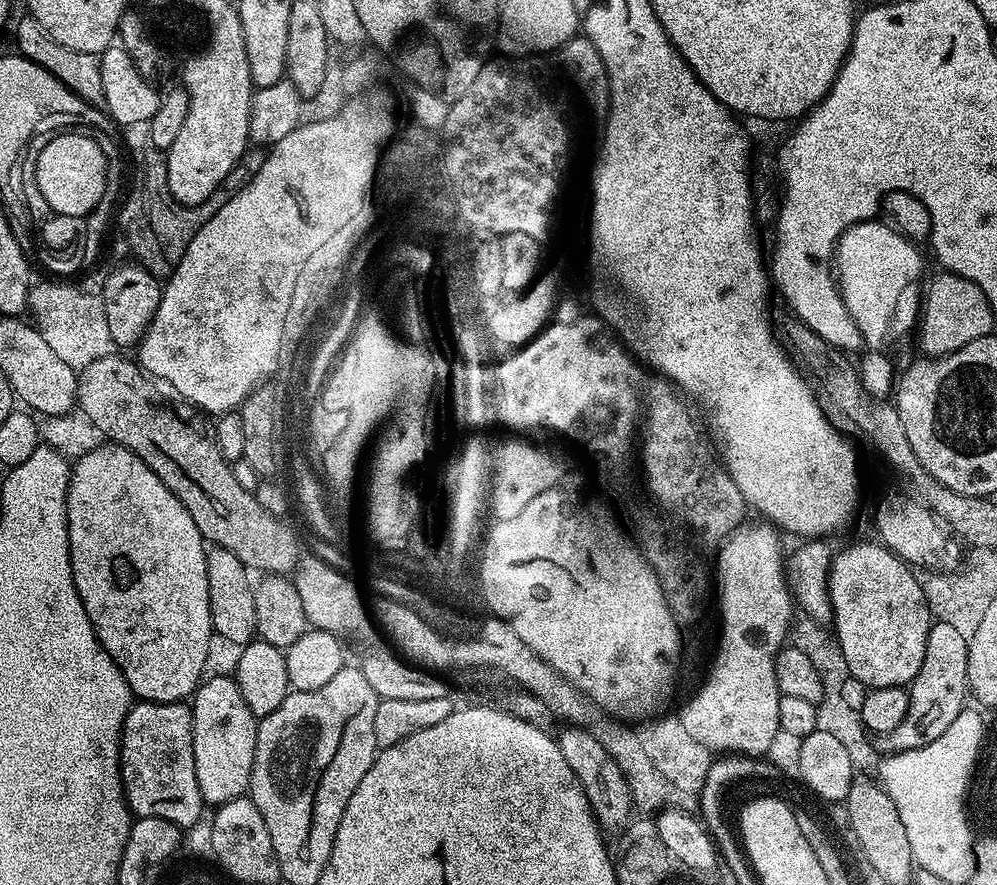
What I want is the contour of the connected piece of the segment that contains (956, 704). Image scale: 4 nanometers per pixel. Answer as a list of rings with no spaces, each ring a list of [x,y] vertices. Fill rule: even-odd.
[[[947,622],[933,623],[926,638],[926,654],[922,666],[913,678],[908,693],[908,710],[901,725],[896,726],[890,734],[879,741],[879,751],[884,754],[895,754],[914,750],[934,742],[950,727],[950,722],[963,712],[969,699],[968,687],[968,640],[962,638],[961,632]]]

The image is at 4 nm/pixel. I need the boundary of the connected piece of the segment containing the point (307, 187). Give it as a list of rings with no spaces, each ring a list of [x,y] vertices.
[[[372,86],[367,90],[360,90],[349,95],[352,97],[345,104],[341,103],[337,113],[330,118],[323,118],[322,121],[309,124],[297,123],[290,130],[290,134],[286,134],[276,144],[271,145],[269,152],[272,153],[261,162],[260,169],[249,178],[248,185],[245,188],[237,187],[232,197],[222,206],[222,210],[218,210],[218,214],[211,216],[200,229],[192,234],[188,239],[185,252],[181,254],[179,260],[175,261],[171,275],[163,281],[158,310],[138,345],[138,351],[140,351],[138,364],[148,375],[174,386],[174,390],[178,390],[182,399],[187,400],[201,413],[236,412],[240,403],[254,389],[261,387],[267,381],[264,380],[267,376],[271,377],[276,372],[272,366],[272,360],[276,360],[276,332],[280,332],[280,312],[284,312],[284,304],[288,304],[288,293],[294,294],[292,273],[297,273],[296,264],[300,264],[300,256],[308,253],[308,248],[313,248],[316,240],[328,236],[332,228],[340,228],[340,224],[344,224],[344,220],[348,220],[348,216],[356,212],[356,204],[360,204],[360,198],[363,195],[369,195],[370,174],[375,173],[381,154],[397,135],[396,108],[392,105],[392,96],[386,89],[376,87]]]

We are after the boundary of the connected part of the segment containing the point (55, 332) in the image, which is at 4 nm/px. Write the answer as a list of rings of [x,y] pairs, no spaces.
[[[36,281],[28,289],[28,310],[32,312],[36,327],[43,338],[49,343],[50,350],[66,362],[68,366],[77,372],[96,361],[98,358],[108,357],[115,353],[116,347],[110,337],[110,328],[107,325],[104,297],[97,291],[86,292],[76,286],[70,287],[66,282],[38,282]]]

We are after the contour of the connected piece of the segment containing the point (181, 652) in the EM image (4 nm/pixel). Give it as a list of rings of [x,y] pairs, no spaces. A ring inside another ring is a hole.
[[[111,442],[97,443],[88,453],[74,460],[68,473],[68,493],[64,505],[68,519],[68,553],[74,586],[78,590],[78,598],[82,598],[82,606],[106,654],[110,654],[118,670],[122,670],[137,701],[149,700],[159,704],[178,704],[187,701],[202,683],[202,677],[205,675],[204,667],[208,664],[208,651],[212,648],[212,640],[214,641],[208,589],[208,552],[204,537],[201,536],[198,526],[194,526],[194,518],[190,518],[186,506],[178,502],[175,494],[160,481],[154,470],[150,470],[150,466],[146,466],[146,462],[142,462],[142,458],[138,458],[122,445]]]

